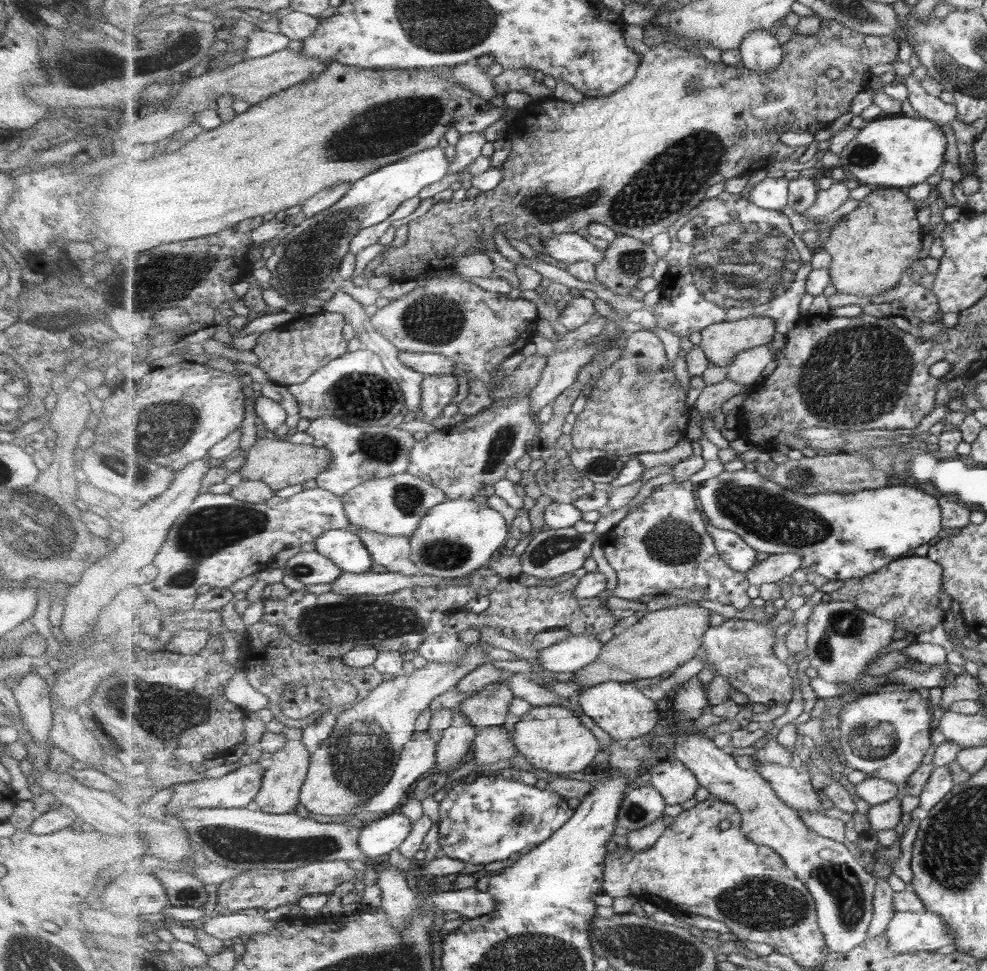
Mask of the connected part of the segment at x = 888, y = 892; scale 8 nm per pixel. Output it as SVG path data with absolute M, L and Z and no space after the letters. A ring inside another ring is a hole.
M883 877L877 879L878 883L874 894L875 918L871 921L867 931L870 938L886 934L886 930L889 928L889 923L897 914L894 905L895 890L889 886L887 879L884 879Z

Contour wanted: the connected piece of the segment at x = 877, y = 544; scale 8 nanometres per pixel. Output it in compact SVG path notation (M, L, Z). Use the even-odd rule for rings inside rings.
M724 469L717 476L697 486L696 494L708 520L723 530L732 530L745 539L755 550L767 555L795 553L803 556L801 570L805 574L817 573L830 580L846 582L865 578L885 569L891 562L905 558L921 544L929 544L937 534L945 531L939 499L911 486L887 486L877 490L854 493L829 492L803 494L769 480L757 471L745 469L731 472Z

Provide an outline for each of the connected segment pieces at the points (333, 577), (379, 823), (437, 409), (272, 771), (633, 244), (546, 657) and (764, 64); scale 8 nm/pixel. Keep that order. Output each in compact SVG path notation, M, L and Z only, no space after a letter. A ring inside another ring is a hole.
M316 550L299 552L285 564L284 573L304 585L335 583L344 573L337 564Z
M391 813L371 823L362 824L359 849L368 858L381 858L398 850L409 837L414 823L403 813Z
M426 375L422 382L422 401L420 404L421 418L432 422L445 406L453 404L459 396L459 382L455 375Z
M300 740L287 741L285 745L276 753L272 754L267 762L266 774L262 782L261 790L254 800L254 807L261 812L269 814L289 814L295 813L300 801L301 789L307 778L309 767L311 766L312 752Z
M621 235L609 244L604 259L596 264L596 280L614 294L629 296L643 278L653 276L659 259L650 244Z
M573 635L549 649L539 651L539 666L551 672L578 672L593 664L604 647L595 635Z
M770 30L752 32L745 37L739 50L742 66L757 73L777 69L784 61L783 45Z

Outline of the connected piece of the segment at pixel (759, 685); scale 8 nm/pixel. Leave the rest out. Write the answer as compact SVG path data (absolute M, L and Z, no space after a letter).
M728 619L720 626L711 626L705 634L703 644L706 655L694 658L685 665L676 669L669 678L661 679L659 683L645 687L642 692L648 698L659 702L676 692L697 674L707 668L708 664L714 665L715 674L725 677L732 688L743 692L751 702L771 706L787 705L793 700L793 684L796 683L794 673L794 661L779 660L775 654L775 638L777 628L771 628L767 624L755 622L755 620Z

